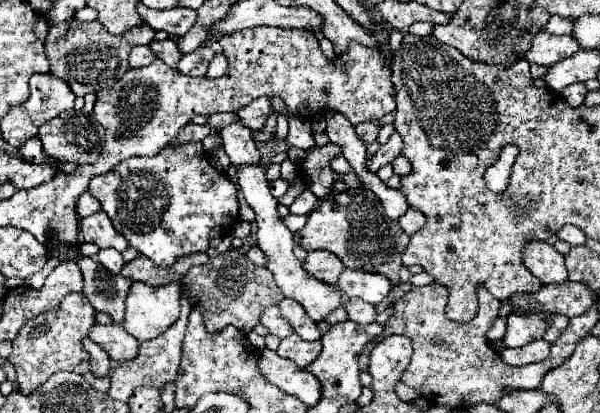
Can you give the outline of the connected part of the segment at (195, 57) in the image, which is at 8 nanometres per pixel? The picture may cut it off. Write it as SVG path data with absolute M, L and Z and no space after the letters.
M200 45L196 51L192 51L180 59L178 69L182 73L188 73L190 77L200 77L200 75L204 77L212 57L214 57L214 51L208 45Z

